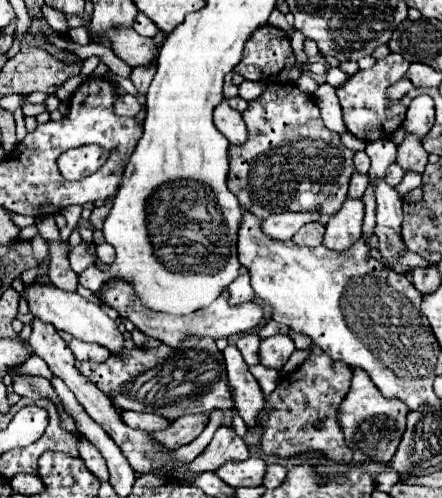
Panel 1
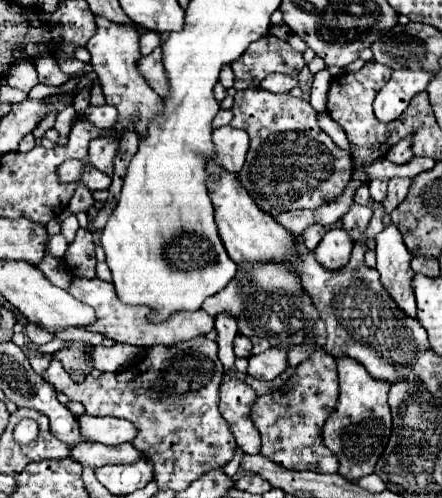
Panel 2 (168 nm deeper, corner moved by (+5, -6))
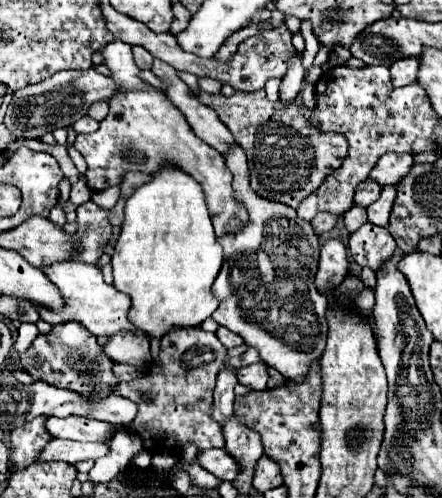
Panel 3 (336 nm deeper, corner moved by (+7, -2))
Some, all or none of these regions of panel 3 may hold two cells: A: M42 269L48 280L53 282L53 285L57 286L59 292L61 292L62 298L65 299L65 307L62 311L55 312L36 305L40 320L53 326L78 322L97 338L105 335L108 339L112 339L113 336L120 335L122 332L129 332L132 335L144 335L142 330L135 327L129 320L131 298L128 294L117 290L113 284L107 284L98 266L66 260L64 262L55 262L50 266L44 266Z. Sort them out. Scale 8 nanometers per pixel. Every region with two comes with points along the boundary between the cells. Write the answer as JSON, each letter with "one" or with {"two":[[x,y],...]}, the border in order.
{"A":"one"}

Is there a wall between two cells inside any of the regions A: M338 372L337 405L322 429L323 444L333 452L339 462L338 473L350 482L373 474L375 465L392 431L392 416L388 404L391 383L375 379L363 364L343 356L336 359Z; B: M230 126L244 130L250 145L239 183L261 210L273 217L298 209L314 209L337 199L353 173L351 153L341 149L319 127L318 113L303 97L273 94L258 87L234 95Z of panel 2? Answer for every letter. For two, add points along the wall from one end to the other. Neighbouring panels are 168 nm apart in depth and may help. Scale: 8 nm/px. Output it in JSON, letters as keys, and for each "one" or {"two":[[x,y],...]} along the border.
{"A":"one","B":"one"}

